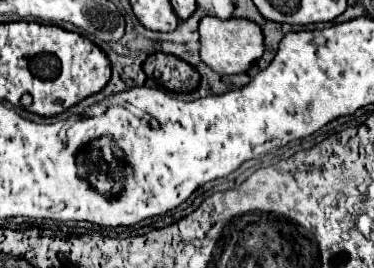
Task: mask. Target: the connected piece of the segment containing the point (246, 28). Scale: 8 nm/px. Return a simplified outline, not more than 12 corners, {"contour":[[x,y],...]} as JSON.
{"contour":[[247,18],[199,20],[201,60],[221,76],[249,70],[263,54]]}

